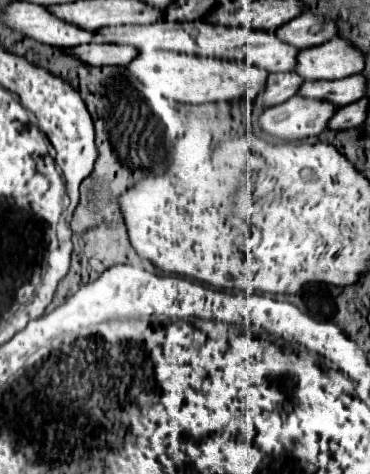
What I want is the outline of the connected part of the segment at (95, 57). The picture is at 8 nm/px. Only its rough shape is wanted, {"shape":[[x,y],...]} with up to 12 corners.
{"shape":[[82,44],[64,52],[90,66],[122,66],[136,48]]}

